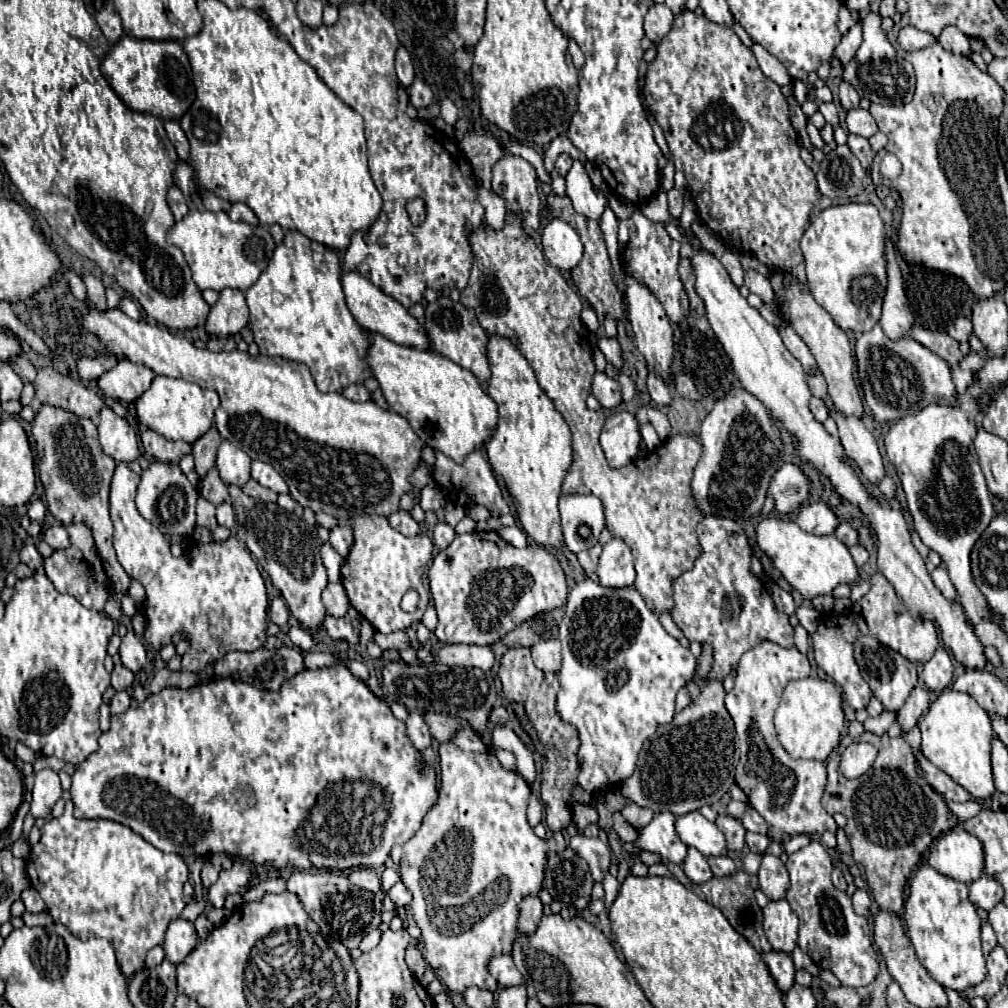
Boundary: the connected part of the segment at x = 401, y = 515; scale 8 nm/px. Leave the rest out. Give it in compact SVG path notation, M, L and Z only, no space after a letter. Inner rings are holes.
M395 511L395 513L391 513L389 515L389 523L391 523L391 527L395 527L403 535L417 535L421 531L419 523L411 517L409 511Z

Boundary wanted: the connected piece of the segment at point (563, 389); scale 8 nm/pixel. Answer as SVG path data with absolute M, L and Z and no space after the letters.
M509 213L505 227L499 231L491 229L489 225L471 229L469 245L473 249L475 261L473 261L473 275L467 287L461 291L461 303L465 307L475 309L477 319L487 333L503 335L515 343L515 347L523 353L523 357L533 367L541 389L555 403L555 409L563 415L563 419L567 421L571 429L573 463L563 479L563 493L589 493L601 499L605 507L605 527L609 529L613 537L623 539L635 557L635 571L637 571L635 589L643 595L651 611L655 613L669 611L671 609L671 581L679 577L683 571L691 569L695 555L699 555L699 541L697 541L695 529L703 515L691 499L689 481L701 457L701 443L693 437L671 435L661 447L647 453L647 457L635 459L633 465L625 465L619 469L609 467L601 451L601 445L599 445L599 433L605 423L605 413L601 409L591 411L585 405L585 399L591 391L595 365L593 365L593 353L589 345L589 331L581 323L581 315L579 315L583 307L579 295L575 293L573 287L567 285L559 269L551 267L551 263L543 255L541 245L537 245L535 239L525 233L523 217L519 213Z

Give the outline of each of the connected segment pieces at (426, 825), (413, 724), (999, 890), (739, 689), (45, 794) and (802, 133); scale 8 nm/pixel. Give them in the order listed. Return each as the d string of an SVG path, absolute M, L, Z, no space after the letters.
M463 727L459 731L459 735L455 735L455 739L441 743L439 745L439 765L441 765L441 787L439 787L439 801L437 805L425 815L421 829L403 845L403 857L401 857L401 881L405 883L405 887L411 891L413 895L413 903L411 903L411 915L417 923L417 927L421 929L421 939L425 943L423 949L423 959L433 967L435 975L445 983L445 987L453 993L463 993L467 987L477 985L481 989L489 989L495 991L497 989L497 981L489 975L487 971L487 961L493 955L501 955L501 953L511 953L511 941L515 939L517 933L517 905L519 899L523 895L537 895L537 891L541 889L543 883L543 869L547 863L547 843L543 839L539 839L533 829L529 827L527 819L525 819L525 811L529 805L529 797L531 797L531 785L517 773L517 771L509 771L505 769L497 757L493 755L491 749L487 749L487 745L479 739L479 735L471 729L471 727Z
M411 711L409 717L405 719L405 725L407 725L407 735L409 735L411 743L413 743L419 751L423 751L425 747L429 747L429 745L433 743L433 737L431 737L431 733L429 733L429 725L427 725L423 713Z
M983 873L977 881L973 881L969 885L969 899L975 907L989 911L991 907L995 907L995 903L999 903L1003 899L1003 887L999 881L995 881Z
M761 641L741 657L735 685L725 695L725 707L735 723L741 751L735 783L739 783L747 795L749 805L767 821L767 835L775 841L783 841L799 833L821 835L825 829L831 833L837 831L837 823L821 805L827 783L825 763L813 759L791 759L779 743L773 727L773 713L785 685L791 679L803 677L809 677L809 661L805 655L801 655L795 647L781 647L771 641Z
M43 769L35 773L33 785L33 801L31 801L31 815L45 817L51 813L53 805L61 799L61 783L55 771Z
M794 95L787 97L786 100L790 109L792 126L801 138L799 141L802 146L807 147L807 149L811 151L811 149L813 149L813 145L811 145L810 139L808 139L808 133L806 131L807 117L803 113L801 107L797 104Z

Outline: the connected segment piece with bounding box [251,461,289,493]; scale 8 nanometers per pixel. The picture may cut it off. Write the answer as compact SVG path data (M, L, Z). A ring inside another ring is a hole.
M253 461L253 467L251 467L251 477L261 483L263 487L267 489L273 489L275 493L287 493L287 483L283 481L283 477L269 465L269 463L263 463L263 461Z

